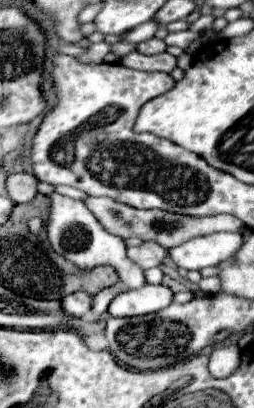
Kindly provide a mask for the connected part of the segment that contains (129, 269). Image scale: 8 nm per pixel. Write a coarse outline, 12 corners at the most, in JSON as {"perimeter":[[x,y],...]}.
{"perimeter":[[48,194],[50,246],[74,266],[112,266],[118,282],[94,296],[98,320],[120,292],[144,286],[82,200]]}

